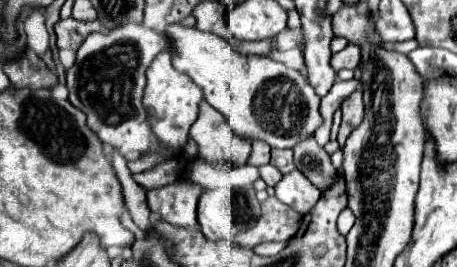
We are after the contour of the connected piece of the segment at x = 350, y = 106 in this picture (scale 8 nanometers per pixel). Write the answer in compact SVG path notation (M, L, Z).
M354 91L348 99L344 99L342 103L342 125L340 125L340 133L338 133L338 143L344 145L344 141L348 139L350 131L360 125L360 121L364 119L364 103L362 103L362 93Z

